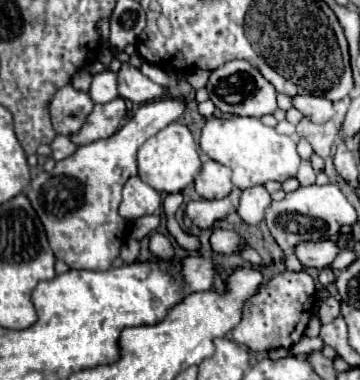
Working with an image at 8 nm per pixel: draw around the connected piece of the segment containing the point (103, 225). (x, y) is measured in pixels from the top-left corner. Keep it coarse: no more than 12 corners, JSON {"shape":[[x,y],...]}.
{"shape":[[184,97],[144,103],[112,137],[80,145],[26,195],[56,259],[112,265],[136,151]]}

